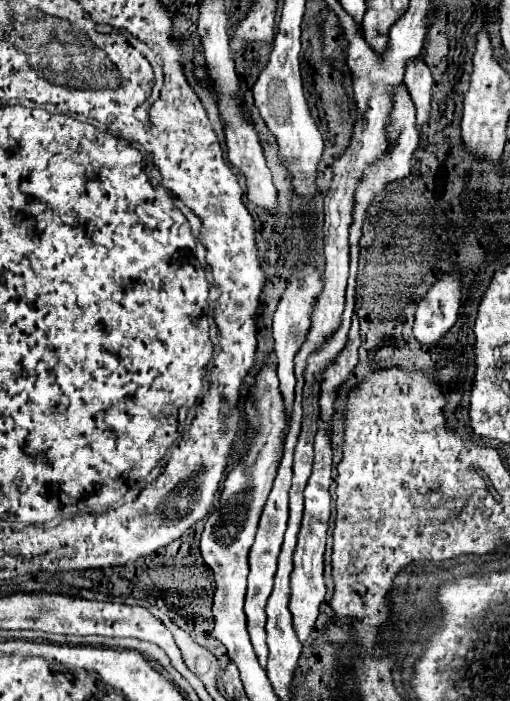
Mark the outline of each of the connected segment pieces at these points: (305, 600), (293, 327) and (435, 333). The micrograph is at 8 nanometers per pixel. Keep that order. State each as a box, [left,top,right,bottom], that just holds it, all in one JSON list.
[[290,420,332,642],[274,266,324,438],[414,274,460,346]]

